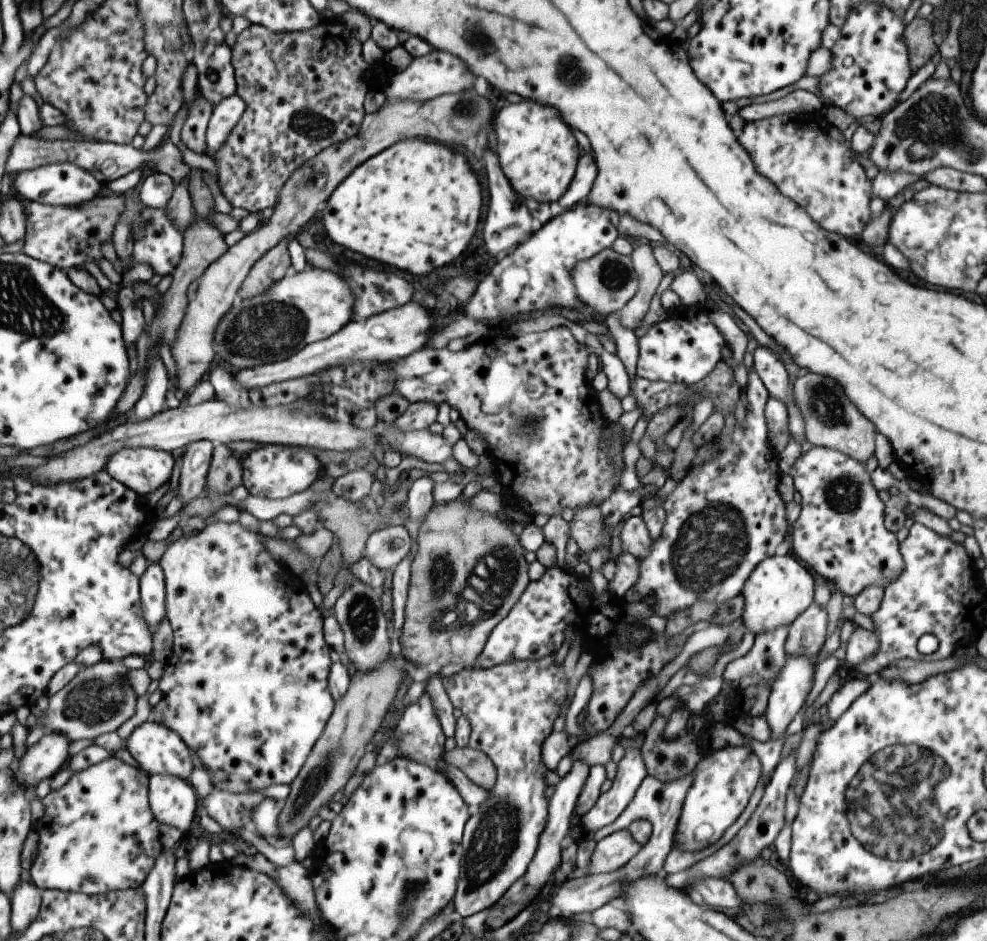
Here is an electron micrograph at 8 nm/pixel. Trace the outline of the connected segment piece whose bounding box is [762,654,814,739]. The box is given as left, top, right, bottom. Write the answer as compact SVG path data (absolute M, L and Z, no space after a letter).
M804 655L788 656L769 686L767 708L762 714L769 725L769 739L785 731L809 695L814 682L814 664Z

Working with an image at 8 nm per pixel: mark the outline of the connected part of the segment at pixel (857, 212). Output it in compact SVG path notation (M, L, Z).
M788 113L745 121L736 139L749 154L755 172L767 178L783 196L793 200L824 231L850 239L861 234L865 224L871 220L871 182L865 175L865 167L858 162L857 152L851 150L850 142L844 140L841 132L829 124L822 124L816 115Z

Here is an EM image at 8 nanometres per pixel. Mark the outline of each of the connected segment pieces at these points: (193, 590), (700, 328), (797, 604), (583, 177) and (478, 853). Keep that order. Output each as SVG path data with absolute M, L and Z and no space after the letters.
M211 520L201 532L189 538L177 534L172 536L173 542L167 546L165 552L158 560L164 578L165 619L170 624L173 638L172 646L163 664L163 673L158 680L158 689L163 695L159 702L151 707L148 720L166 726L179 735L189 750L194 750L205 770L213 789L231 790L231 794L247 793L267 788L272 784L290 784L297 776L299 769L306 761L307 755L315 741L319 738L331 712L334 702L327 688L329 674L330 648L322 637L322 620L324 619L308 598L305 583L302 579L293 576L285 566L275 562L267 550L263 550L263 538L260 533L249 532L238 522L223 523Z
M706 305L679 306L668 317L649 327L638 342L638 357L635 374L647 380L665 380L665 382L683 382L695 384L703 380L718 364L721 348L726 345L721 334L709 320Z
M771 556L761 560L752 571L740 591L743 597L743 613L739 624L755 635L771 631L780 625L789 625L803 613L813 601L814 586L812 574L798 564L791 556Z
M582 152L576 164L573 180L569 183L567 190L559 196L557 204L563 210L567 210L577 203L584 202L596 176L597 166L593 162L592 154Z
M549 654L539 660L511 660L485 670L475 665L440 678L452 706L458 707L461 716L469 723L470 735L466 746L486 754L496 770L493 788L488 791L485 802L479 804L479 812L468 816L462 831L460 874L451 901L455 919L465 919L495 905L511 884L523 877L544 832L548 809L543 794L547 785L543 780L546 768L541 762L541 744L551 734L553 720L559 715L568 679L561 665L555 664L553 656Z

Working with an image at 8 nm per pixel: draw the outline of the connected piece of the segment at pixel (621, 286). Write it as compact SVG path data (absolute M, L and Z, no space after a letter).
M606 248L597 252L595 256L577 262L568 274L573 282L573 288L577 292L577 298L593 308L593 311L601 314L613 314L621 310L637 292L637 274L633 270L630 256L621 255L615 250Z

